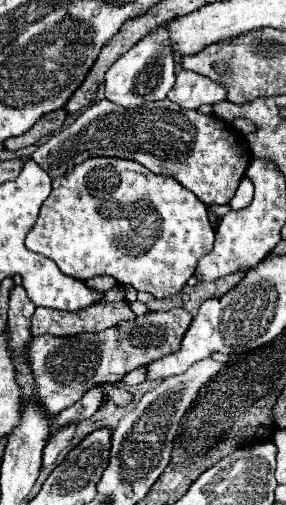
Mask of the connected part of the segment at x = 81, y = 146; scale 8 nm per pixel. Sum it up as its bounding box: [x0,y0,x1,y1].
[30,99,250,205]

